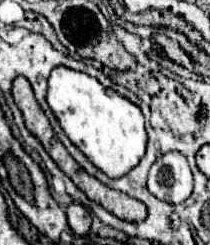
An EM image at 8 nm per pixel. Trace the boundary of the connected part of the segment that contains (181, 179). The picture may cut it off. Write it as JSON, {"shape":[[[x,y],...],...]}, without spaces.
{"shape":[[[165,153],[149,169],[149,191],[167,203],[181,203],[193,191],[193,175],[181,153]]]}

